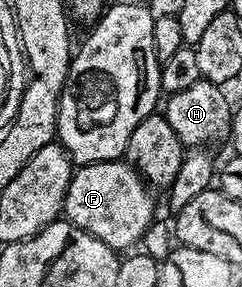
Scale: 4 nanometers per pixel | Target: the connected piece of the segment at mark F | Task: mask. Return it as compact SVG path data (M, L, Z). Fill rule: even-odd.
M123 159L82 164L73 171L70 178L62 216L68 223L78 226L89 232L94 238L98 238L107 248L121 250L120 248L128 248L131 244L139 245L143 241L148 227L154 223L152 211L155 210L156 204L152 201L152 196L148 191L150 188L144 177L136 171L133 165Z

